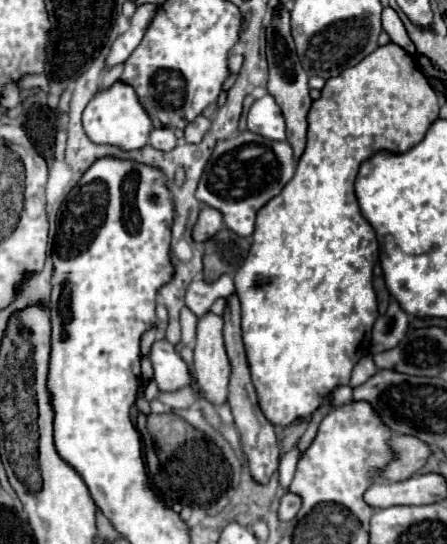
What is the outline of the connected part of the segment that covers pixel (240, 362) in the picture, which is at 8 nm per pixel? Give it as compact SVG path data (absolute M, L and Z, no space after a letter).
M231 295L227 299L227 309L223 313L223 319L225 319L223 335L225 335L227 355L229 355L229 361L231 361L231 367L233 367L233 371L231 371L233 375L231 375L231 381L229 381L227 403L231 405L235 425L237 425L237 431L241 435L241 445L243 445L243 453L247 455L251 477L257 483L267 483L279 467L279 445L277 445L273 425L265 419L265 415L259 407L259 401L257 401L257 391L251 383L249 365L247 365L247 359L245 359L245 347L243 347L243 341L241 341L241 319L239 319L239 299L237 299L237 295Z

